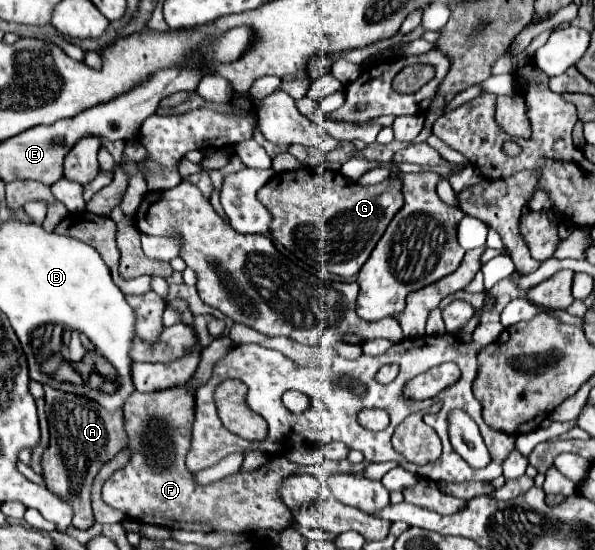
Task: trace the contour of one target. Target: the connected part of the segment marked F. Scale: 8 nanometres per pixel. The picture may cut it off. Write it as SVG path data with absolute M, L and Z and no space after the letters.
M184 383L180 387L172 387L172 389L152 391L152 393L134 391L124 403L124 425L126 425L126 433L128 433L126 449L130 451L130 461L104 483L104 487L102 487L104 503L122 511L126 517L130 517L138 523L158 525L158 527L172 527L172 529L194 527L194 531L204 531L204 533L218 531L218 529L230 529L230 531L278 529L278 531L284 531L292 523L292 513L278 497L280 481L284 481L288 475L304 473L304 471L308 471L310 475L320 475L320 473L328 475L328 473L342 473L342 471L362 473L370 465L370 461L350 463L348 459L344 459L344 461L324 461L318 467L304 469L296 463L290 463L284 455L278 455L254 471L238 471L220 481L200 485L194 481L194 473L184 463L186 455L190 451L192 423L194 423L194 391L190 389L188 383Z

